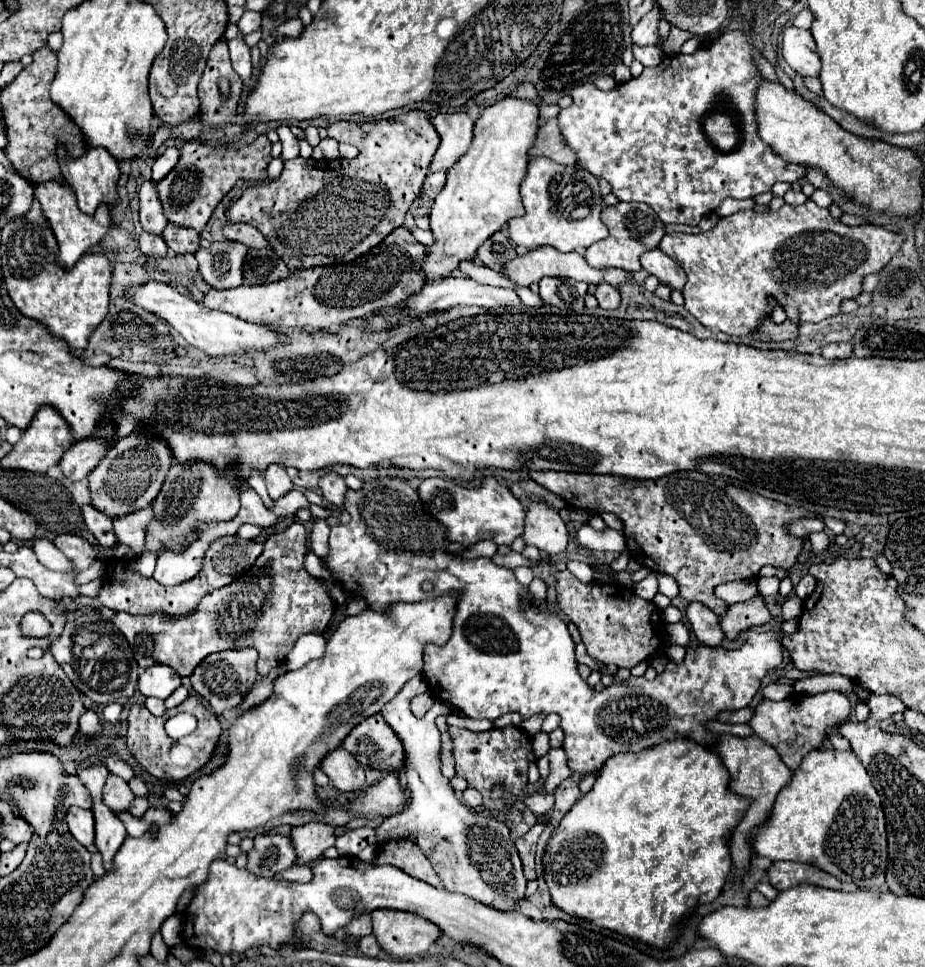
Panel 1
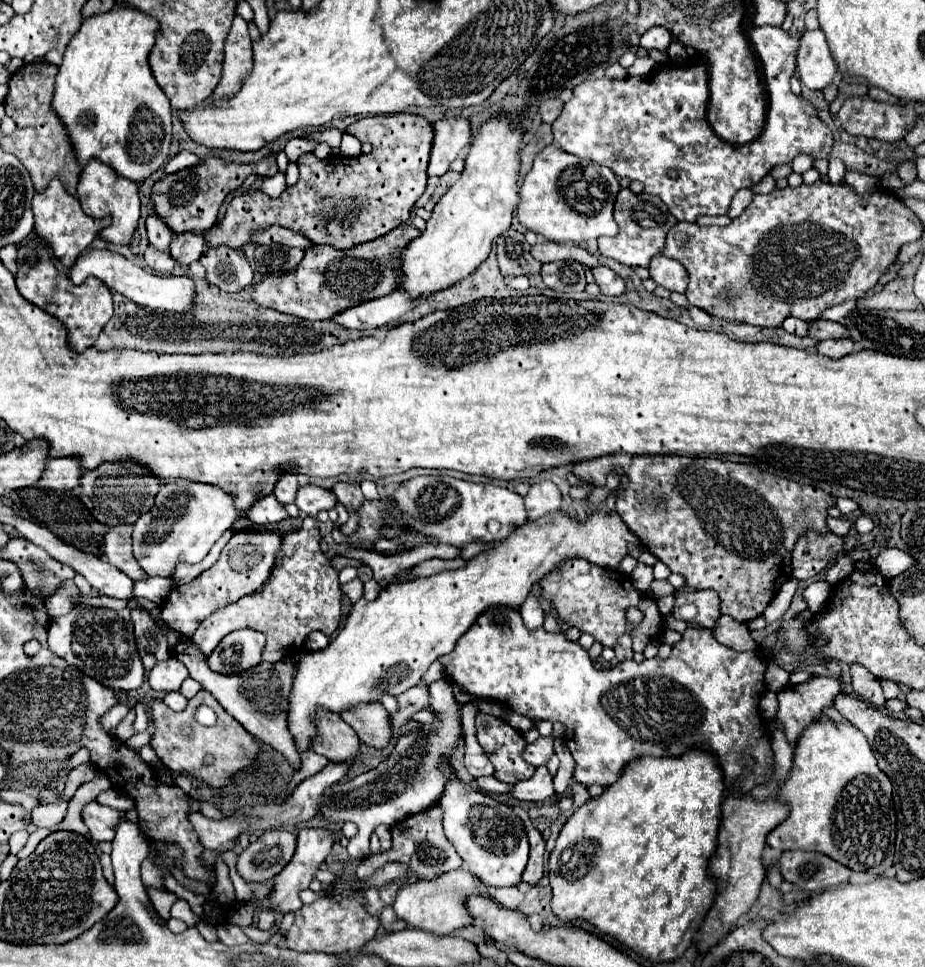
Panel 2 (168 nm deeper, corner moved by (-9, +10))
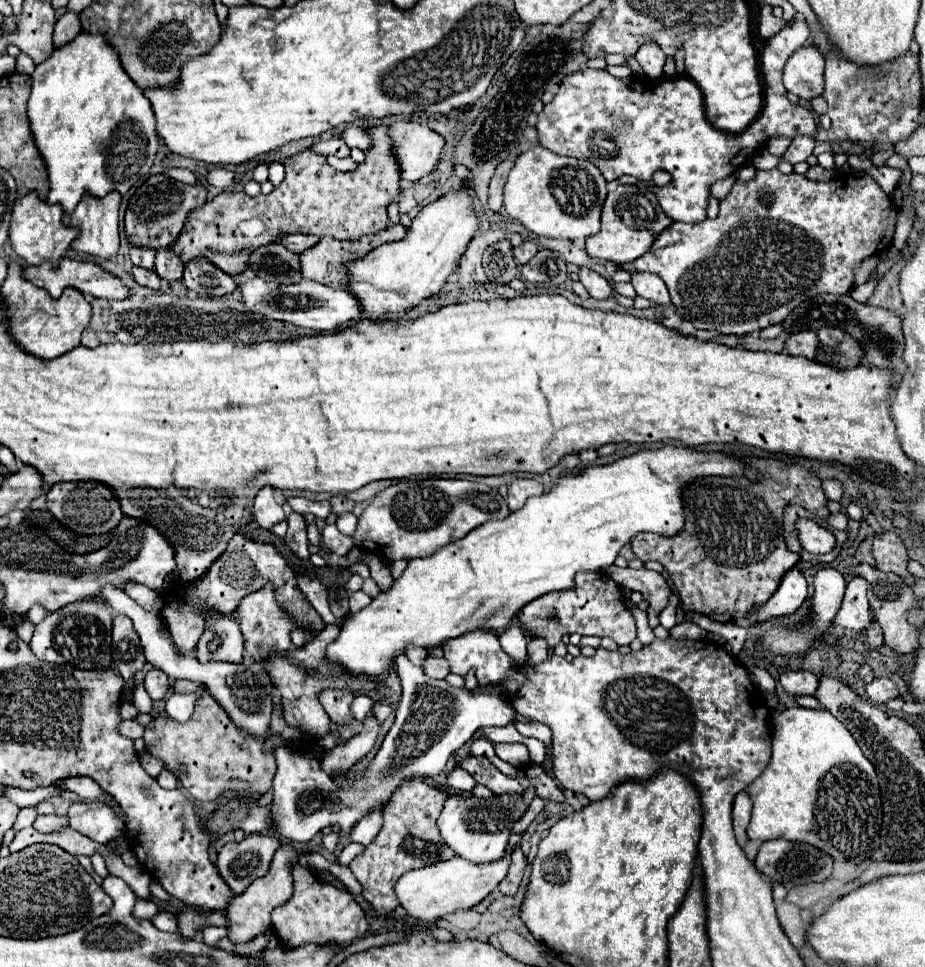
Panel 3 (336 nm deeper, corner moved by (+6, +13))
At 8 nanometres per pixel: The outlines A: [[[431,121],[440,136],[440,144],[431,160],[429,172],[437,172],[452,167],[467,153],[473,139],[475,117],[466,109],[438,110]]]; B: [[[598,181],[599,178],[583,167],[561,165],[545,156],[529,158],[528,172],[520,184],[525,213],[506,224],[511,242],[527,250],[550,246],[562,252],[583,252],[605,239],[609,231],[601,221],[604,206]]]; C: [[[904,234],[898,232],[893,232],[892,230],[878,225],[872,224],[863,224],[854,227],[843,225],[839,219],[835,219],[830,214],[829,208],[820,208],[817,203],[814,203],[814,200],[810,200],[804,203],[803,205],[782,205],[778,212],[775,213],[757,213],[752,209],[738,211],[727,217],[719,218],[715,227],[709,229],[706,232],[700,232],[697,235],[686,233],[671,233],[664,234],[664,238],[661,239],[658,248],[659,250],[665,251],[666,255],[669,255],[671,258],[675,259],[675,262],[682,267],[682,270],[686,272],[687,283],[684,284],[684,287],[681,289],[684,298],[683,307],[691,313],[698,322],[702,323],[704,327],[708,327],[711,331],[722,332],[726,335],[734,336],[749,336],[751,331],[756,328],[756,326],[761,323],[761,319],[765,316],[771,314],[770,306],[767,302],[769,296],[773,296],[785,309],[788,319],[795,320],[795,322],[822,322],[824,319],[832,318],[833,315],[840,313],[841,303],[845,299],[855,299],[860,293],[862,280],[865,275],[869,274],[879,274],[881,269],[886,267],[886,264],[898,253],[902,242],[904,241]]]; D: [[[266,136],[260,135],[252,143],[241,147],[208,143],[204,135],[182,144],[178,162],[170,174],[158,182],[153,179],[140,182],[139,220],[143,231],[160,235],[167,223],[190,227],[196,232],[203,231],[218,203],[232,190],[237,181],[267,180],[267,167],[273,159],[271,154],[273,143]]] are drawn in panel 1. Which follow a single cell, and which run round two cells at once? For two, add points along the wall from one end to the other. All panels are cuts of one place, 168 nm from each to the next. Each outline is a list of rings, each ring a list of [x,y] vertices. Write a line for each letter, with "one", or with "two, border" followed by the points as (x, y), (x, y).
A: one
B: one
C: one
D: two, border (157, 182), (156, 189), (162, 212), (169, 222)

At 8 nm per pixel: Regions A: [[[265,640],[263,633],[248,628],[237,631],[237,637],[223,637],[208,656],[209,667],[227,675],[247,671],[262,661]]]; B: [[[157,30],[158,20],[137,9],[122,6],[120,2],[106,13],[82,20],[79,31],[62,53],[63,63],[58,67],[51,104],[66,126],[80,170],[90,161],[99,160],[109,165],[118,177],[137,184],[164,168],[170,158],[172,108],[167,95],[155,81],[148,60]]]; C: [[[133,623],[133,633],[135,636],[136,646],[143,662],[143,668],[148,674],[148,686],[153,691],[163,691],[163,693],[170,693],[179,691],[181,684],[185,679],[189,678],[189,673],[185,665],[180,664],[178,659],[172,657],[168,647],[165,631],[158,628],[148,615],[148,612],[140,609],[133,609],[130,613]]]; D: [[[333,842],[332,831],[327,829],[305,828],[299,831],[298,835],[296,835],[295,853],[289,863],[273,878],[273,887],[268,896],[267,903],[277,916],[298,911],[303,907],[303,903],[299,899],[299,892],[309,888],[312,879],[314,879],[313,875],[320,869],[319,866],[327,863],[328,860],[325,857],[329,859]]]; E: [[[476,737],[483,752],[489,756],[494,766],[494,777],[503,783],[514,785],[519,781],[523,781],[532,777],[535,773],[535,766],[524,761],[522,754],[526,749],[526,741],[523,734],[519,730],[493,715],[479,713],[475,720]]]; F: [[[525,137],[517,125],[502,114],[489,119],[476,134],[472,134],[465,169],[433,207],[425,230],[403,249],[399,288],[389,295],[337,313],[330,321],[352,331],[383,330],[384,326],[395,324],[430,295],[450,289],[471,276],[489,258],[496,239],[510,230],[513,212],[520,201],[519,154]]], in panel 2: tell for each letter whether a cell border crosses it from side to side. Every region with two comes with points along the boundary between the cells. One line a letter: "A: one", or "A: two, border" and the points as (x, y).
A: one
B: one
C: two, border (170, 655), (165, 660), (156, 663), (147, 673)
D: one
E: one
F: two, border (397, 288), (401, 288), (412, 297), (422, 297), (424, 299)

